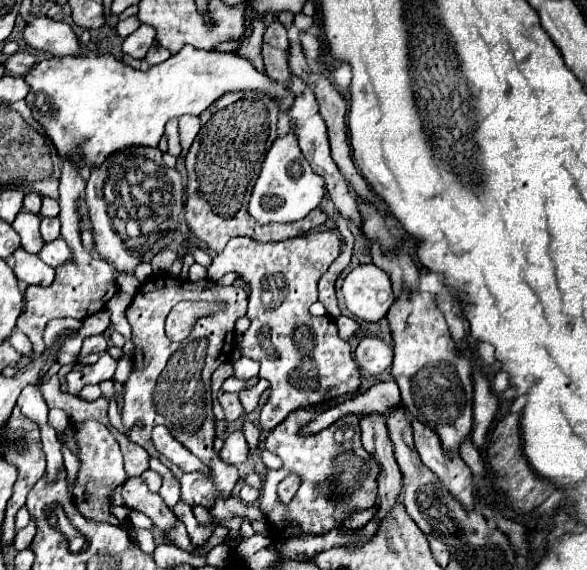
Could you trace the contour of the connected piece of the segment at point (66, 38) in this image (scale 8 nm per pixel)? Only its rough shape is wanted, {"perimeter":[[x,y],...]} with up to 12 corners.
{"perimeter":[[49,17],[25,27],[33,49],[87,55],[73,29]]}

